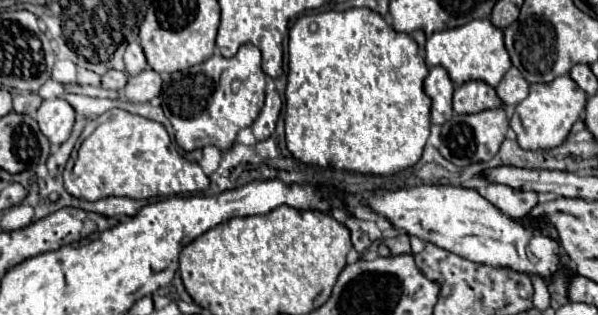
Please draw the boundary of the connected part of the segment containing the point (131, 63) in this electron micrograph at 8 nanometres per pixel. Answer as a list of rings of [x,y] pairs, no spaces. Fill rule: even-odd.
[[[130,42],[128,48],[126,48],[126,54],[124,54],[124,62],[126,62],[126,72],[130,76],[136,76],[140,74],[142,70],[148,68],[148,62],[146,62],[146,56],[140,48],[138,42]]]

